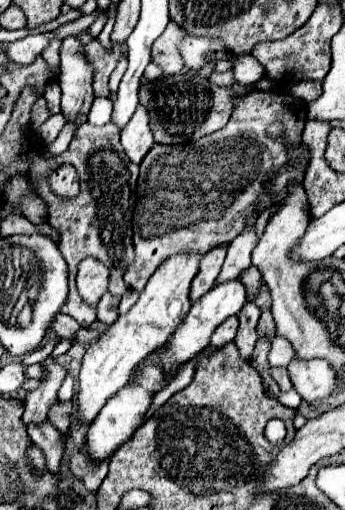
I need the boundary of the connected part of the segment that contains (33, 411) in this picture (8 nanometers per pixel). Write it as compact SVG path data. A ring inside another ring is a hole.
M46 358L42 366L48 370L42 378L42 384L28 394L24 400L24 424L42 424L48 418L48 410L58 402L58 390L66 378L66 368L56 364L52 358Z

